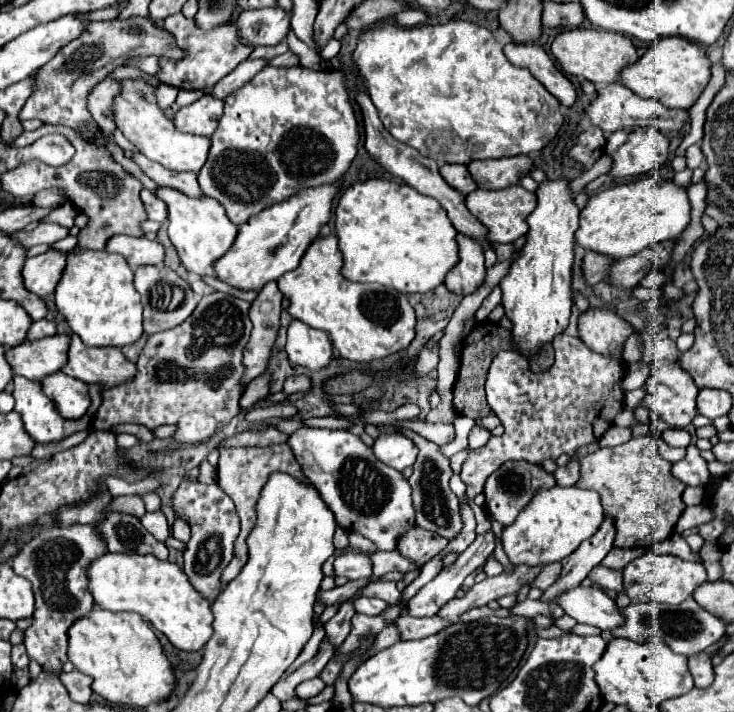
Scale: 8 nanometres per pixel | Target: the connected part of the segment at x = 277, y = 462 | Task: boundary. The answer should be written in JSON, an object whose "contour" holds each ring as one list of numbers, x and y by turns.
{"contour":[[272,444,266,448,222,448,220,450,220,460,216,466,216,484,222,486,222,490,234,500,236,504,236,512,240,516,242,522,242,530,238,534,238,540,234,542,234,558,230,560,230,564,226,566,226,570,222,572,222,582,228,584,232,578,236,578,236,574,240,574,240,570,244,568,246,560,248,560,248,546,246,546,246,538,250,534,250,530,256,524,256,502,260,498,260,490,264,488,264,484,268,482,268,476,272,472,286,472,302,482,308,482,308,478,304,476,300,464,296,462,292,450,288,444]]}

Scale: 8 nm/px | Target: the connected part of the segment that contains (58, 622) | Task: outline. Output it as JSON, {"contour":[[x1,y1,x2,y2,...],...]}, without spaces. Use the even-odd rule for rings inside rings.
{"contour":[[92,526,50,528,34,536,28,546,22,546,12,558,12,568,18,576,30,580,36,596,34,624,24,632,24,646,30,660,36,660,42,670,60,676,62,666,68,662,68,628,74,620,86,616,94,608,94,598,86,590,86,568,90,562,106,552,104,540]]}

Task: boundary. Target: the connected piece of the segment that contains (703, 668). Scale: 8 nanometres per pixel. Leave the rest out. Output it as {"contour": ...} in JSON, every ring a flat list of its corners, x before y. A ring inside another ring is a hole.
{"contour":[[706,652,688,656,688,668,690,668,690,672,694,676,694,684,698,688,706,688,708,684,712,684,712,680,714,680,714,668,712,668,710,656]]}

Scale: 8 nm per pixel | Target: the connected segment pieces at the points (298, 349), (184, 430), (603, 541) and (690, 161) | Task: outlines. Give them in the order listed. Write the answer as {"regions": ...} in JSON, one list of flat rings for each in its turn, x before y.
{"regions":[[[292,320,288,326,286,352,294,364,320,370,328,366,332,358,332,340,328,332,314,330,300,320]],[[190,412,186,416,180,418,180,422,176,424,176,434,174,438,178,442,196,442,196,440,204,440,208,436,214,434,216,430,216,420,214,416,206,414,206,412]],[[606,518,604,524,598,528,598,532,590,538,590,540,584,540,578,550,570,556,566,556,562,560,562,574,560,578,542,594,542,600,550,604,550,600,558,594,558,592,564,592,564,590,570,590,574,586,578,586,588,574,590,570,602,562,602,558,612,550,612,544,614,544,614,520,612,518]],[[692,145,686,150,687,168,694,170,698,168,703,160,700,146]]]}

